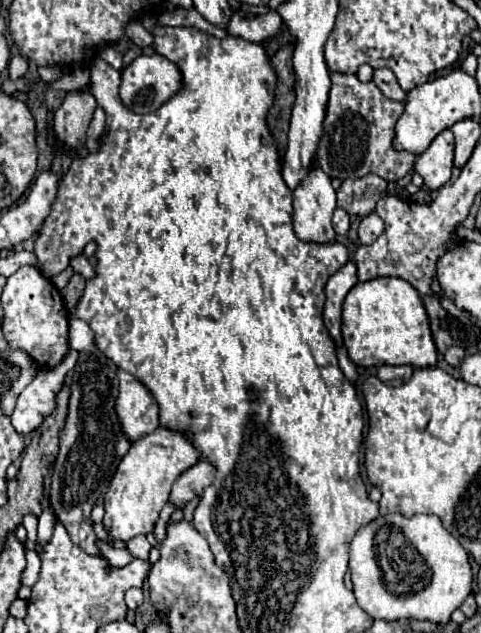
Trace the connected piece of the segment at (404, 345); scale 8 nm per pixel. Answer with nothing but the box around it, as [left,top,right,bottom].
[343,278,439,368]

